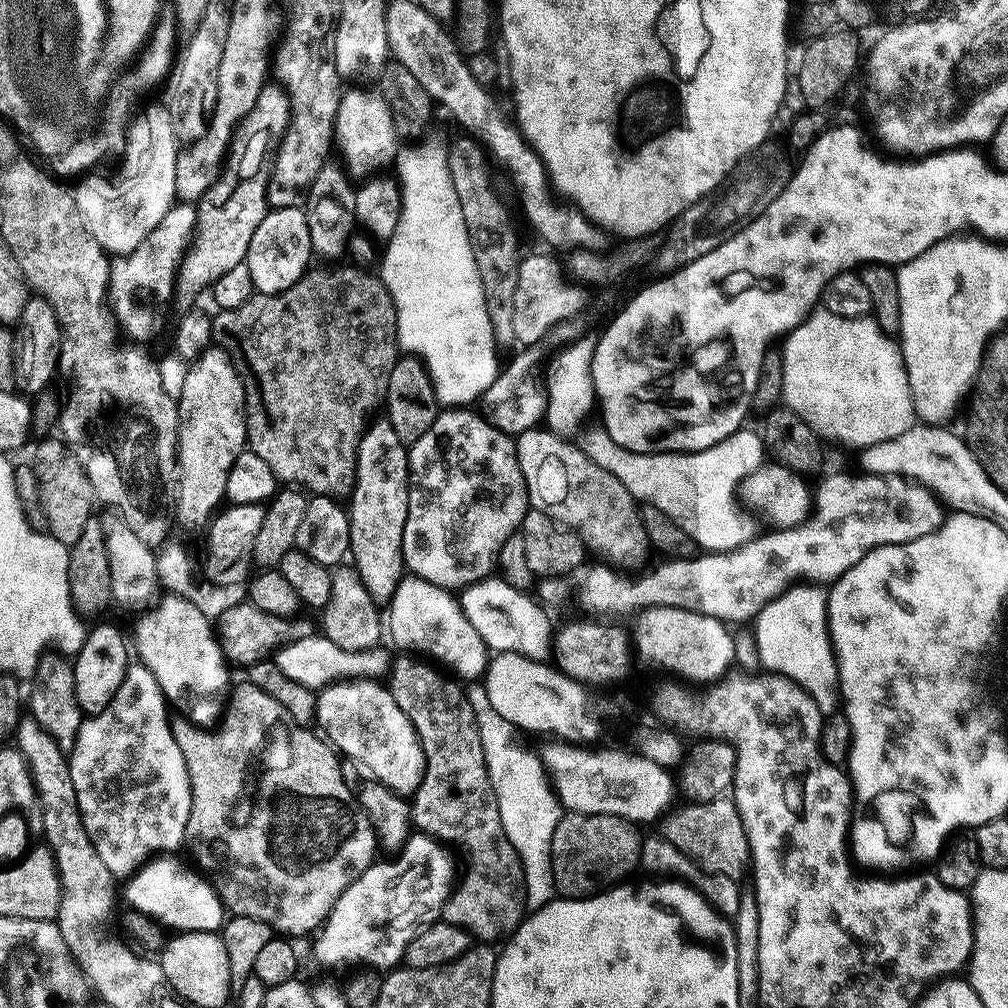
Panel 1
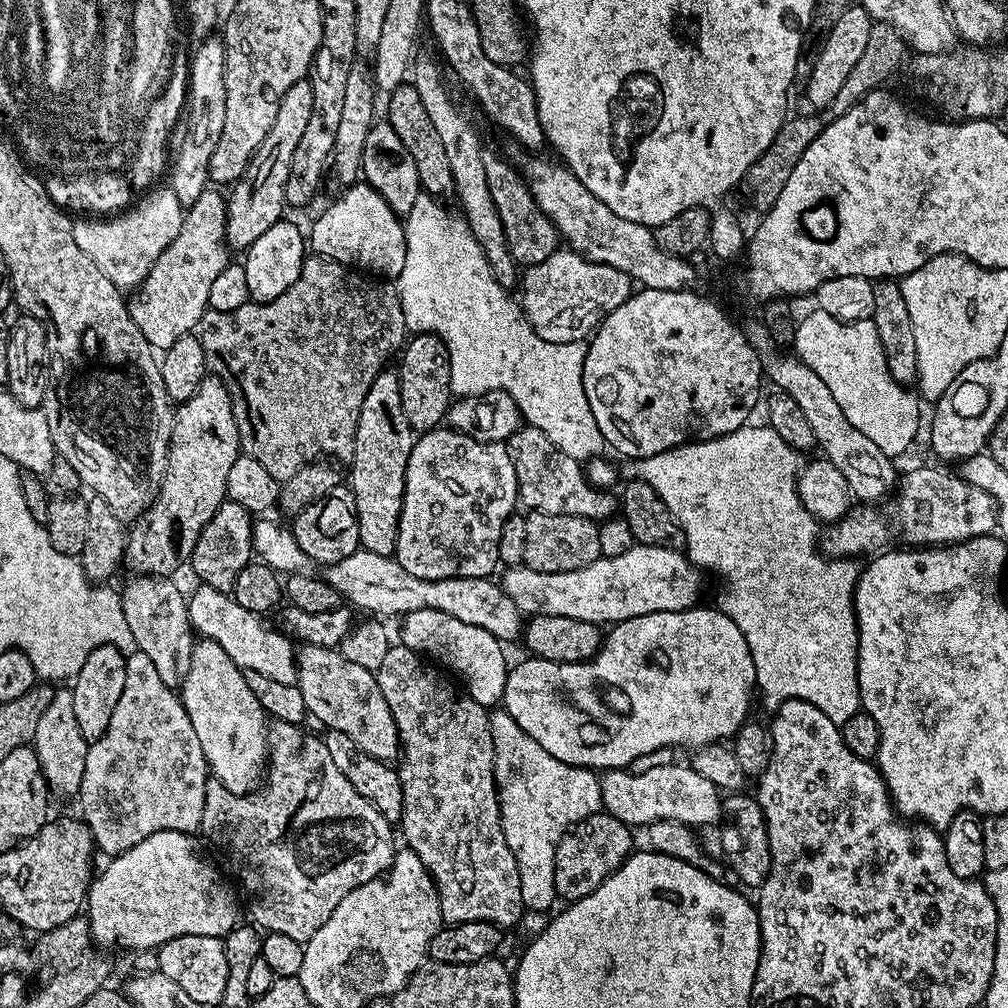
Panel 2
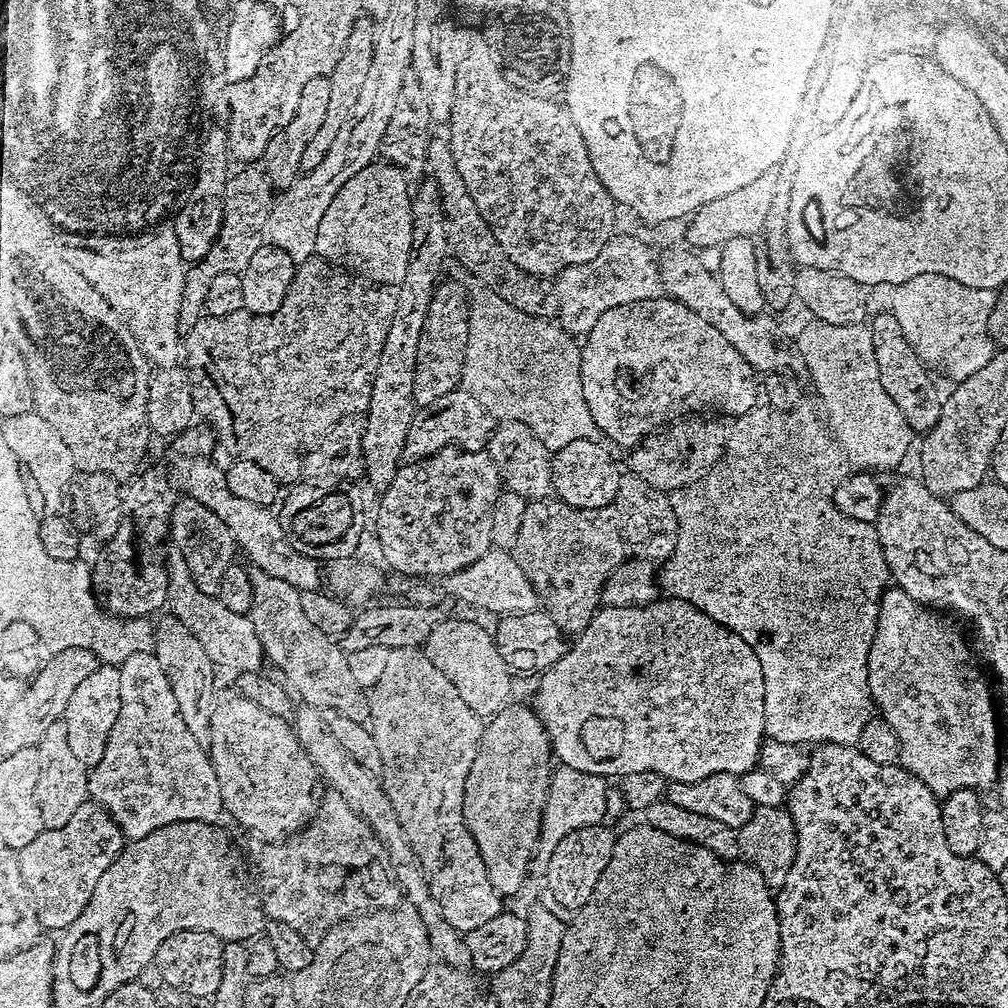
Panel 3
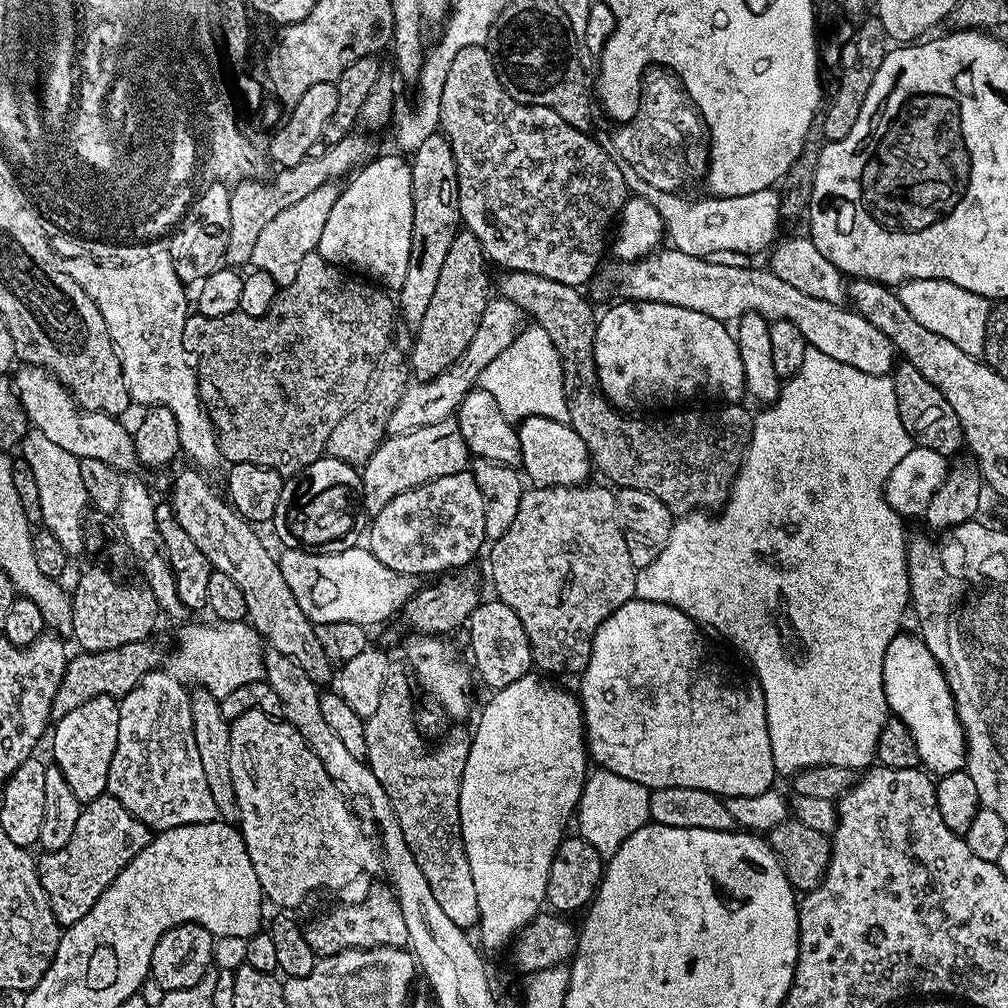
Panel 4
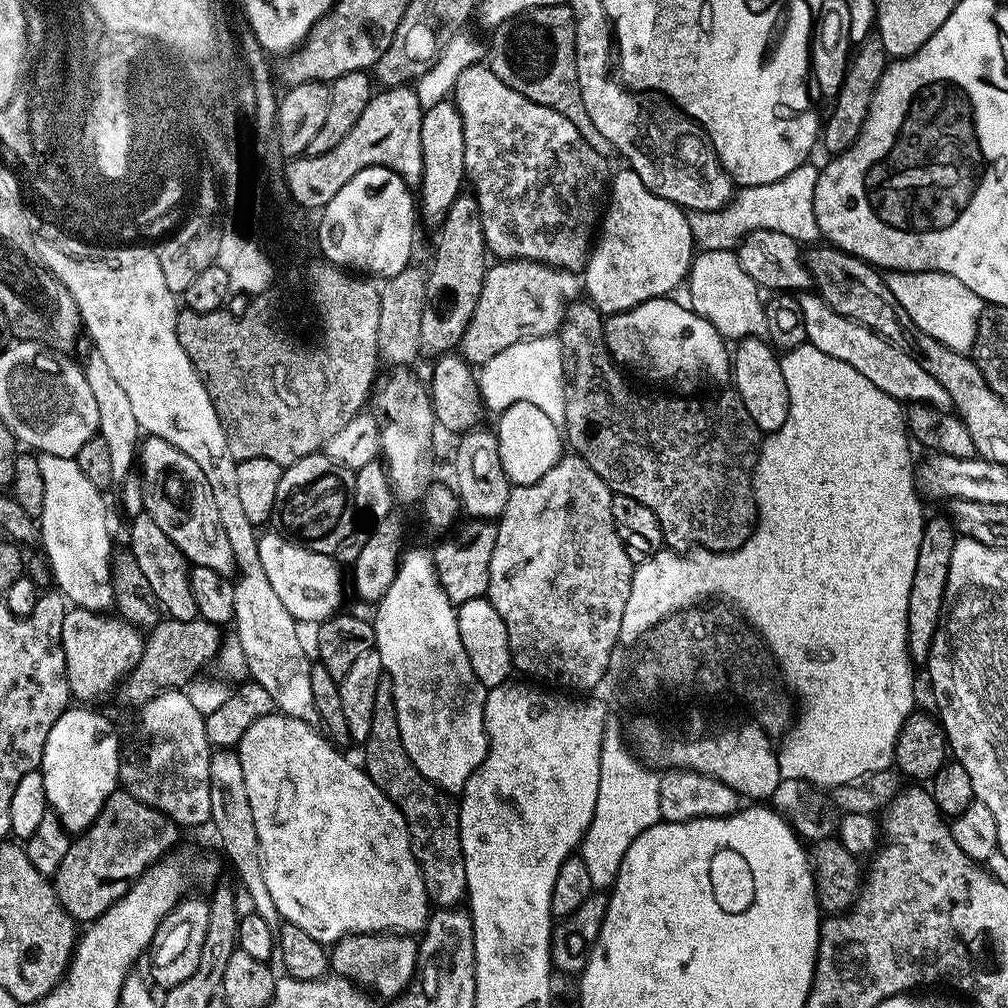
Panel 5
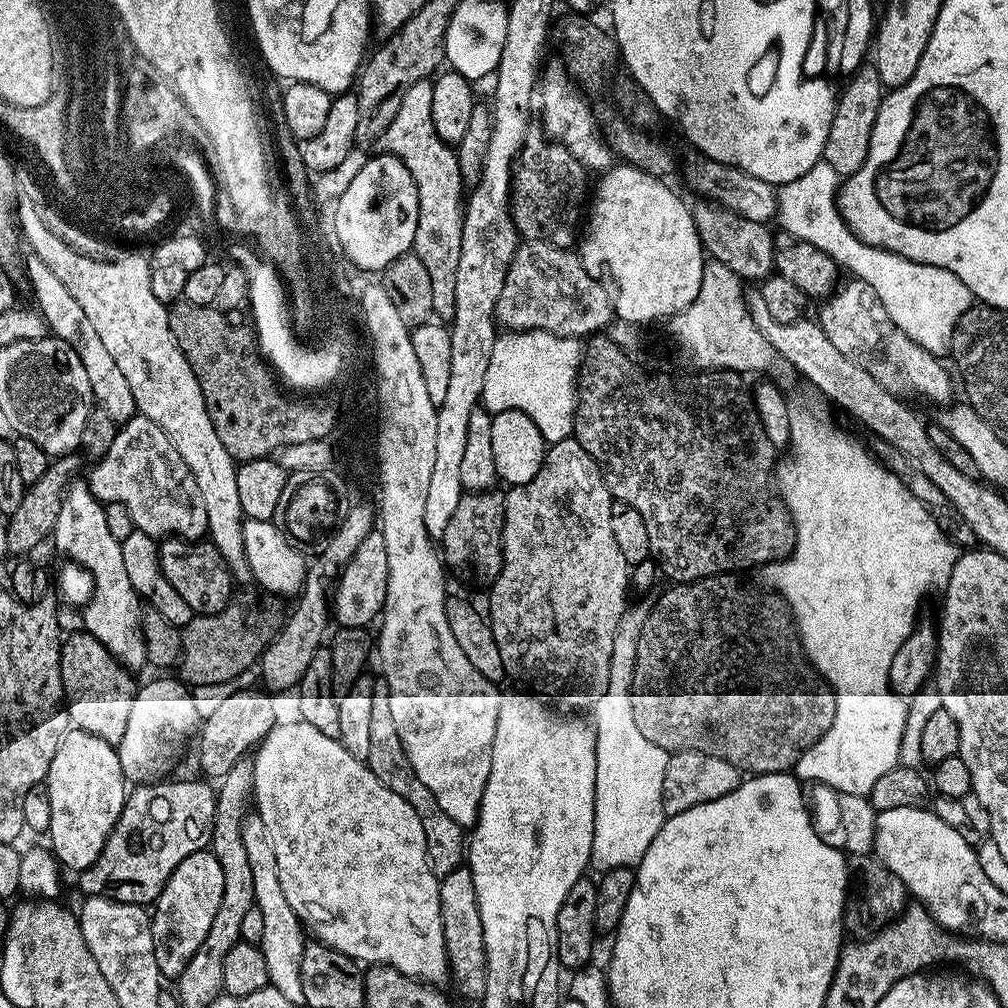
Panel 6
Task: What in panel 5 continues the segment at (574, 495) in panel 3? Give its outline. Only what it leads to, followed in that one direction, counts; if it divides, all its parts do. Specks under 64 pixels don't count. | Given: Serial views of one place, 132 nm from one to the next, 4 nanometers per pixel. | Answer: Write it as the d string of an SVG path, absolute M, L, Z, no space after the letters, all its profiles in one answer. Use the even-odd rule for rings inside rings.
M532 402L512 403L497 417L495 425L498 456L502 470L514 486L538 482L543 474L552 470L566 450L566 442L561 427L553 422L544 410Z

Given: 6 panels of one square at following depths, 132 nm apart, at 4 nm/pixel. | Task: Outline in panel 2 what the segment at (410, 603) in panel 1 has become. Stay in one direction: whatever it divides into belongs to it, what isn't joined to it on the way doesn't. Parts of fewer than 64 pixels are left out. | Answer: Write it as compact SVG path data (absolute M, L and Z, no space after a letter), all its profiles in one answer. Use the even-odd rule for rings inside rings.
M420 609L402 619L400 642L425 657L438 660L463 678L467 695L480 705L495 707L504 696L508 677L508 661L502 650L503 643L484 628L466 624L454 616L434 609Z

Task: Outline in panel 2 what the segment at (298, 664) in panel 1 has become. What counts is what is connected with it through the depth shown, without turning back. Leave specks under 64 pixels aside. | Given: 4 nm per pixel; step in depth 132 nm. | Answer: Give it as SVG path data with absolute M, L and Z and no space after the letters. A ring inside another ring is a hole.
M200 584L197 589L188 600L188 617L203 639L218 642L218 646L222 646L245 672L263 674L265 678L274 678L274 682L297 683L298 652L285 633L275 627L267 628L257 613L238 606L235 595L214 590L208 584Z

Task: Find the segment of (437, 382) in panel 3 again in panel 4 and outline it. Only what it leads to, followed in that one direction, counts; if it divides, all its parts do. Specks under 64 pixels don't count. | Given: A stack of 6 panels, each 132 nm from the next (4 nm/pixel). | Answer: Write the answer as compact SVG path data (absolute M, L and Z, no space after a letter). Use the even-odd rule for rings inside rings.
M467 230L457 231L442 261L434 298L430 298L430 306L426 306L426 314L415 329L416 341L412 344L412 356L410 352L410 372L416 380L429 380L442 374L459 358L462 350L470 346L470 338L474 338L478 322L490 299L490 276L488 280L484 264L484 247L476 235Z

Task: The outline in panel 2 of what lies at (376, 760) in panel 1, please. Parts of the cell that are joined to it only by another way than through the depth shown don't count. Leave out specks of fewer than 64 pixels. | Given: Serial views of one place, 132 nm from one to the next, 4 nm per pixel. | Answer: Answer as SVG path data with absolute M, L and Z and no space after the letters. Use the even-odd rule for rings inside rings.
M306 644L298 652L298 686L302 690L302 698L306 702L309 713L313 717L317 716L325 724L323 726L325 729L354 738L356 747L379 760L392 762L401 755L400 735L396 729L394 714L390 712L390 706L386 704L386 698L373 672L350 662L340 655L339 651Z

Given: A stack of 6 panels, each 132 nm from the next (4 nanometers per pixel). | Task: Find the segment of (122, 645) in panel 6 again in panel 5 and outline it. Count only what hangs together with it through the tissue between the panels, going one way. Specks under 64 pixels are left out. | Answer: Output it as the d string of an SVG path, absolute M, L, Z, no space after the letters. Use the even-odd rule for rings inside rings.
M46 452L39 453L38 459L36 468L40 471L40 484L44 487L44 501L38 511L38 544L48 555L48 564L56 579L55 587L77 608L88 608L91 612L111 609L116 599L112 585L114 547L105 493L86 478L76 459Z

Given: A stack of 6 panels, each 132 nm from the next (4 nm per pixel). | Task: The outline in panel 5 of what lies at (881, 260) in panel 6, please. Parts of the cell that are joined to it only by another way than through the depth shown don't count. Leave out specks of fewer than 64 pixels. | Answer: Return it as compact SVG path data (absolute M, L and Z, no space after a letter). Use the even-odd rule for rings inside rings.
M806 162L798 170L790 170L786 178L778 178L778 182L741 187L732 201L718 210L691 213L688 221L693 245L700 252L732 250L754 230L778 230L778 234L790 234L790 238L804 246L819 241L818 218L814 218L814 186L819 177L820 168ZM888 272L886 279L890 294L898 298L902 310L906 310L906 314L910 314L914 323L930 334L930 338L955 352L968 354L975 349L976 331L986 304L974 294L974 290L970 290L970 286L962 286L958 278L941 272Z

